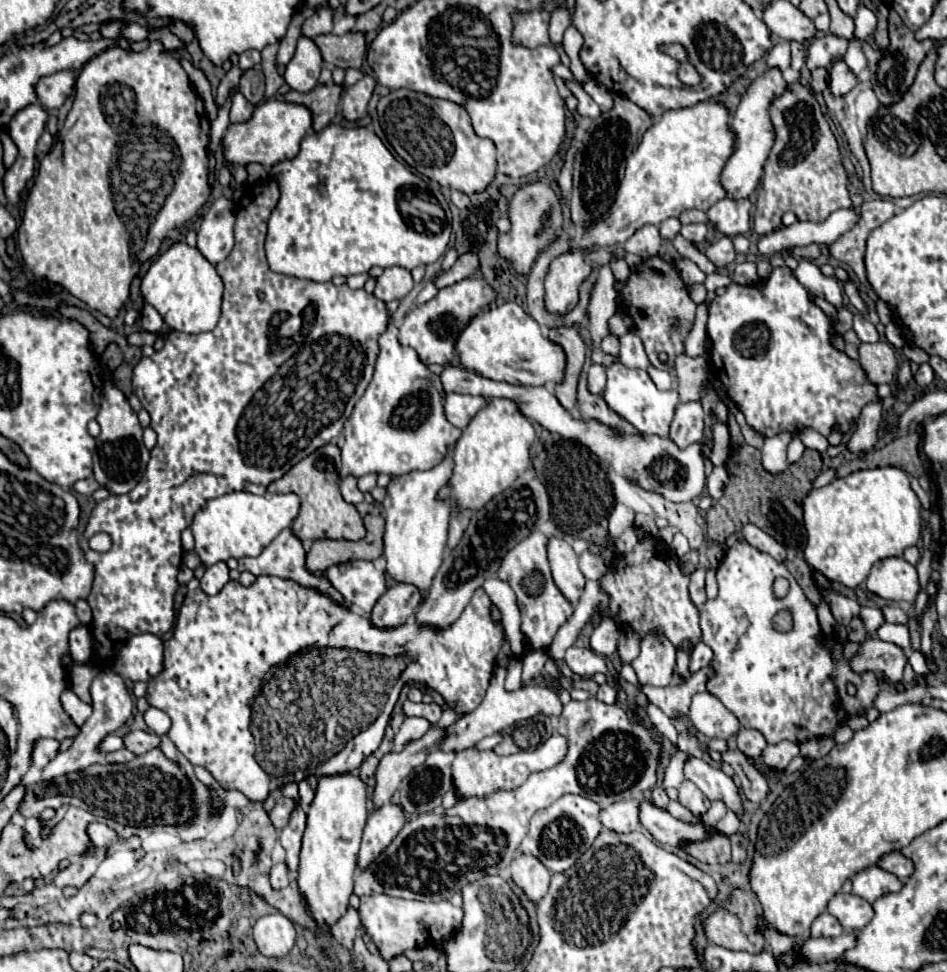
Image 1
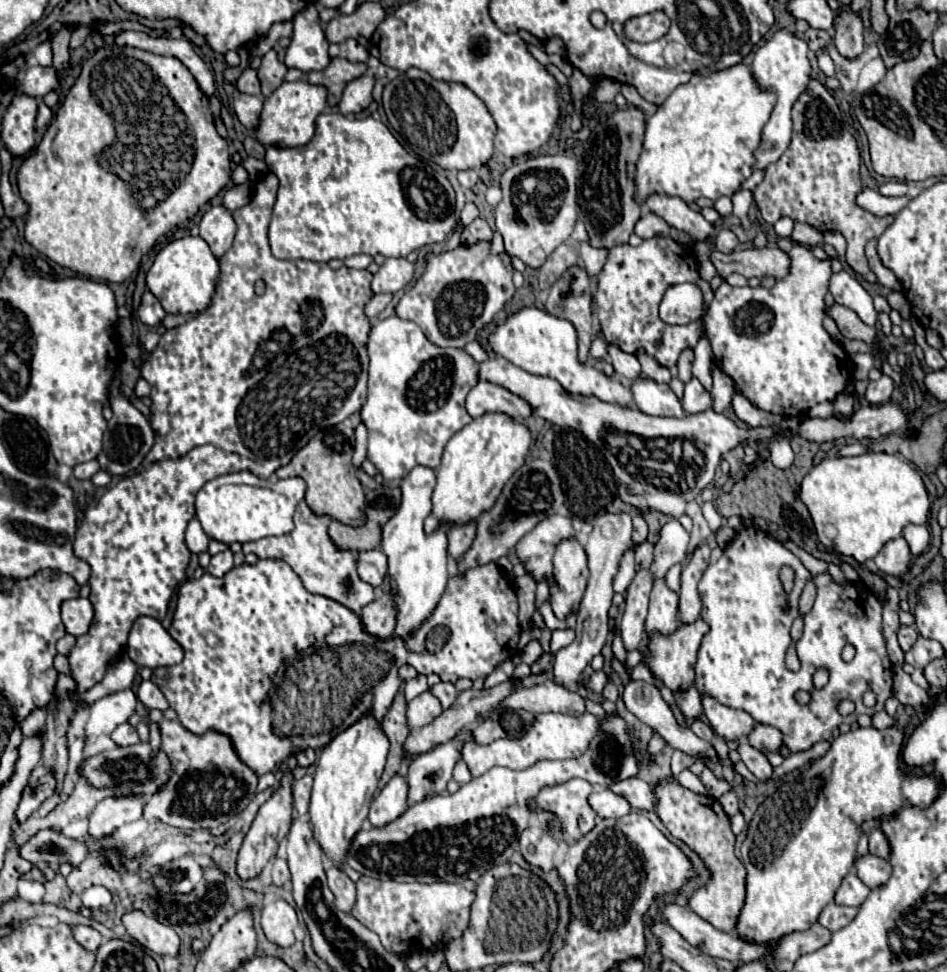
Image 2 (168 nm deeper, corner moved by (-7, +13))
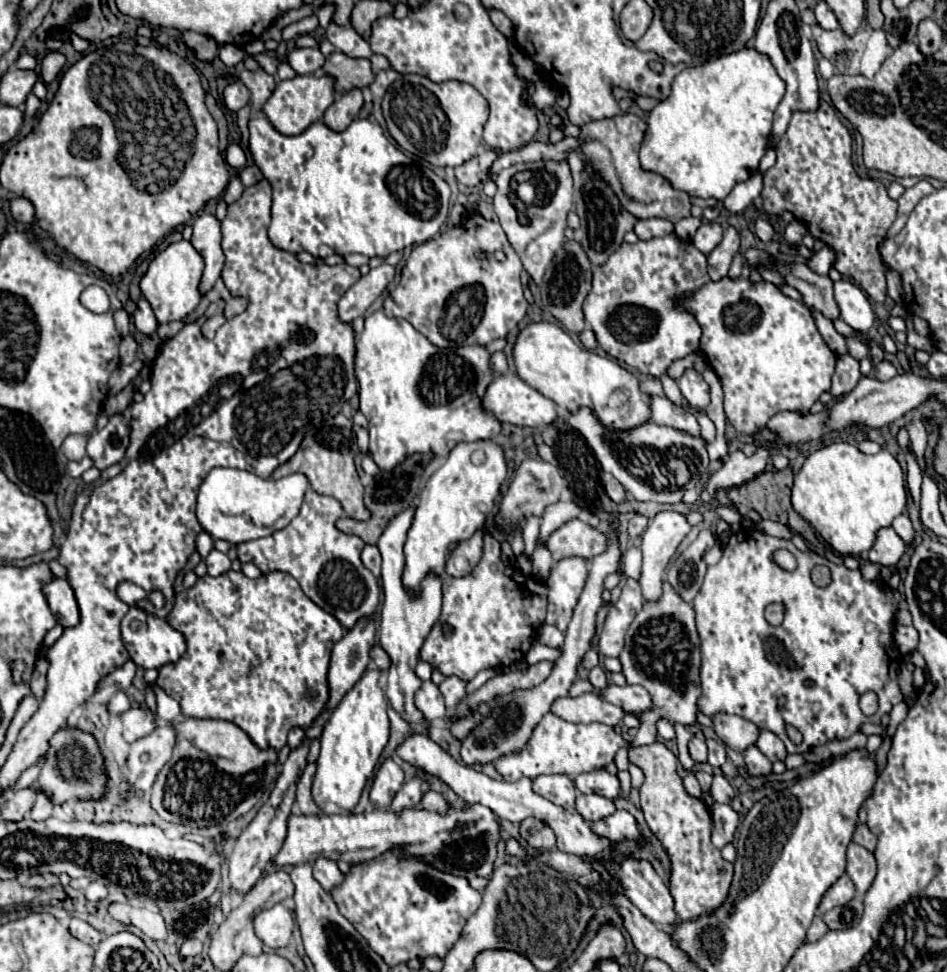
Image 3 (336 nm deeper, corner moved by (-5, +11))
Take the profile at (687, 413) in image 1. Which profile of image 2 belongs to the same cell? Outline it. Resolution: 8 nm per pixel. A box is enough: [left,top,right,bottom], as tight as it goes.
[683,378,713,414]

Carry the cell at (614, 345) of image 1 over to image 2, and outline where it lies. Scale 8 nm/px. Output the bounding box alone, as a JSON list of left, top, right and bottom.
[607,344,643,382]

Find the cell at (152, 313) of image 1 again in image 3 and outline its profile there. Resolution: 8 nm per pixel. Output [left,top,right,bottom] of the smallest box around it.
[133,298,159,334]

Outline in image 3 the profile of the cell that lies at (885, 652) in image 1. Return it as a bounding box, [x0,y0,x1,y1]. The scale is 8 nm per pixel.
[893,626,919,654]

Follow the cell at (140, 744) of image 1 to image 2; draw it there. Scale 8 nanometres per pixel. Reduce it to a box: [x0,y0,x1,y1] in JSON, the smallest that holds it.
[145,720,259,828]

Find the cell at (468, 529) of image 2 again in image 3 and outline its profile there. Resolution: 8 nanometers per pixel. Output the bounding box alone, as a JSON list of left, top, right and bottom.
[445,530,483,578]

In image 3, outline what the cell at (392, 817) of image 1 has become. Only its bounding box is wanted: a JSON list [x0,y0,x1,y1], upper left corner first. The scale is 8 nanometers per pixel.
[371,758,403,808]

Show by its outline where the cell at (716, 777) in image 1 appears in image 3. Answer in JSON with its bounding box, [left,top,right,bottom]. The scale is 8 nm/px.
[601,684,653,714]

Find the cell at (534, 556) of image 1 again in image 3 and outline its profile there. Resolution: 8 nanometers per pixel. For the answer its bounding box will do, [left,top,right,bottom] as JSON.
[545,518,605,560]

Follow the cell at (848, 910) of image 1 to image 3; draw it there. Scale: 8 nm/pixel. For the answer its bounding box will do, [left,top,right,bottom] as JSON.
[819,874,855,912]

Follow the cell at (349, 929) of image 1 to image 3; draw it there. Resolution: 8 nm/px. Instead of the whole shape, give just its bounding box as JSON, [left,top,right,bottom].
[313,858,345,892]

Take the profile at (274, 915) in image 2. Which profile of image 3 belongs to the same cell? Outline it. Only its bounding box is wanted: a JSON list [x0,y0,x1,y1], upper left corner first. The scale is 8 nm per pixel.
[255,904,293,948]

